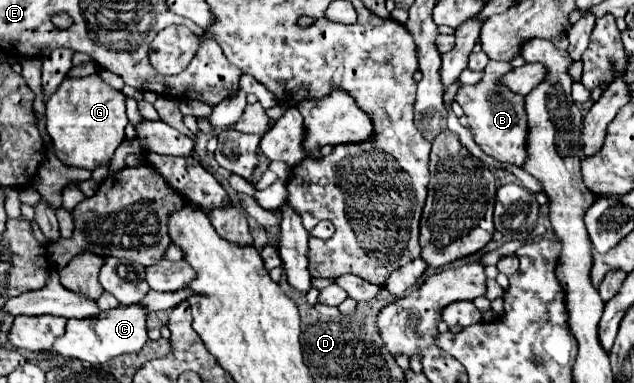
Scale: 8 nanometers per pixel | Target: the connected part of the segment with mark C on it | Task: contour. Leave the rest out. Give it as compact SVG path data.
M120 304L110 312L102 312L100 318L80 318L80 320L72 318L66 324L66 336L62 336L62 340L56 340L54 348L50 352L44 352L44 356L64 356L86 360L92 364L102 364L120 354L140 352L142 346L148 342L146 316L148 308L142 304L130 304L130 306Z

